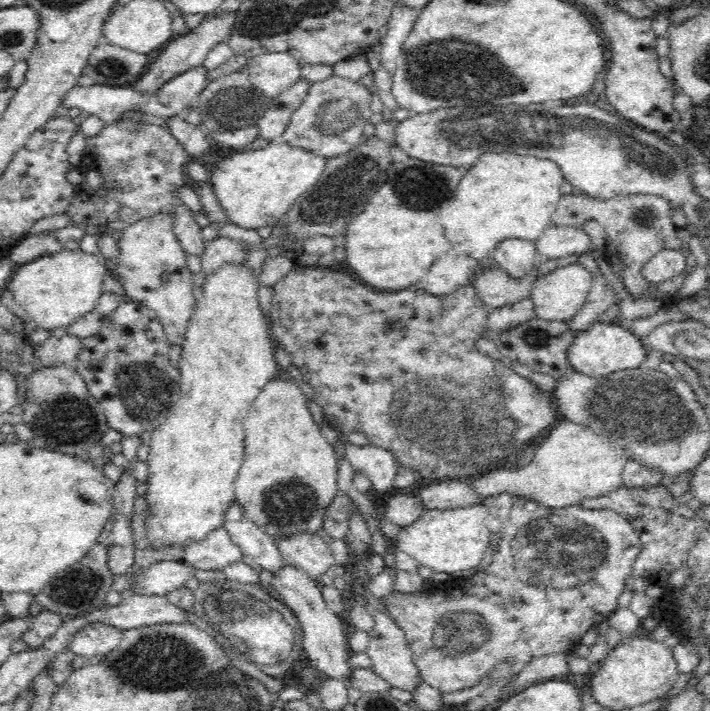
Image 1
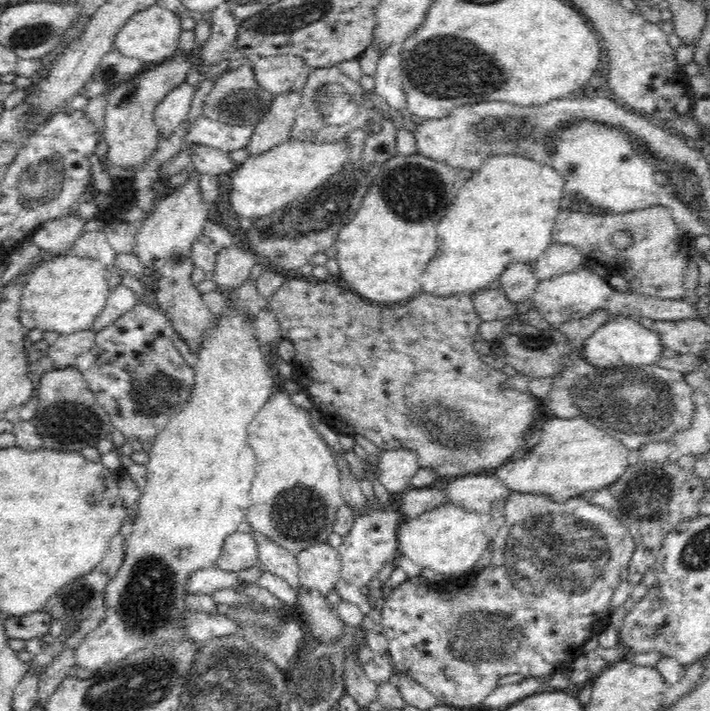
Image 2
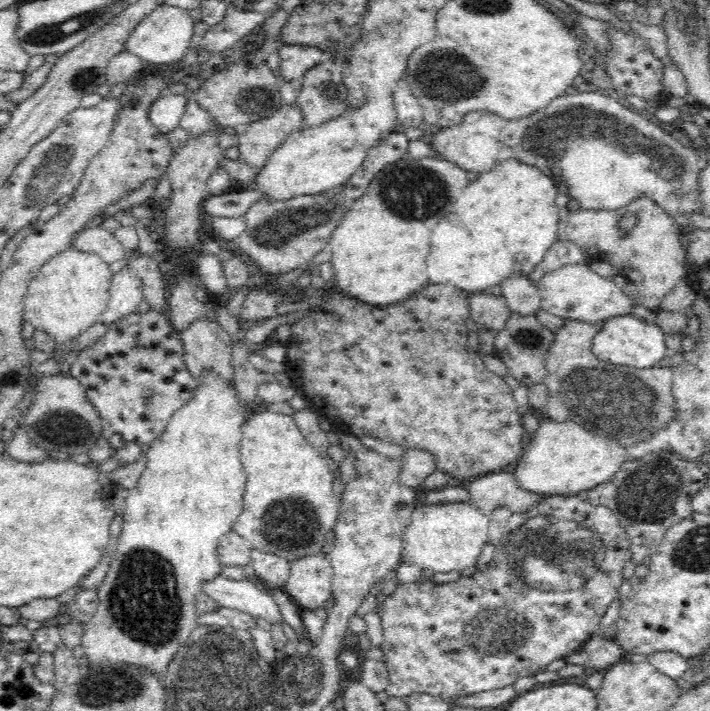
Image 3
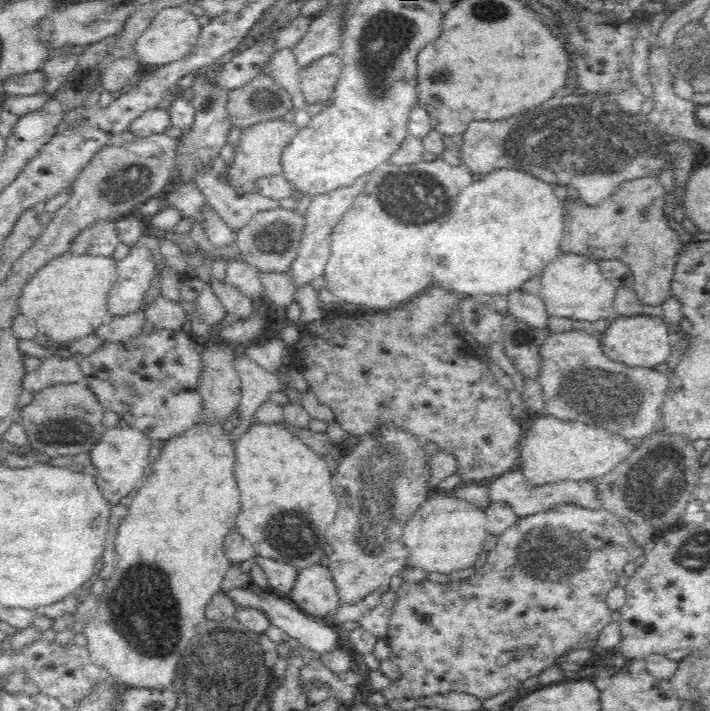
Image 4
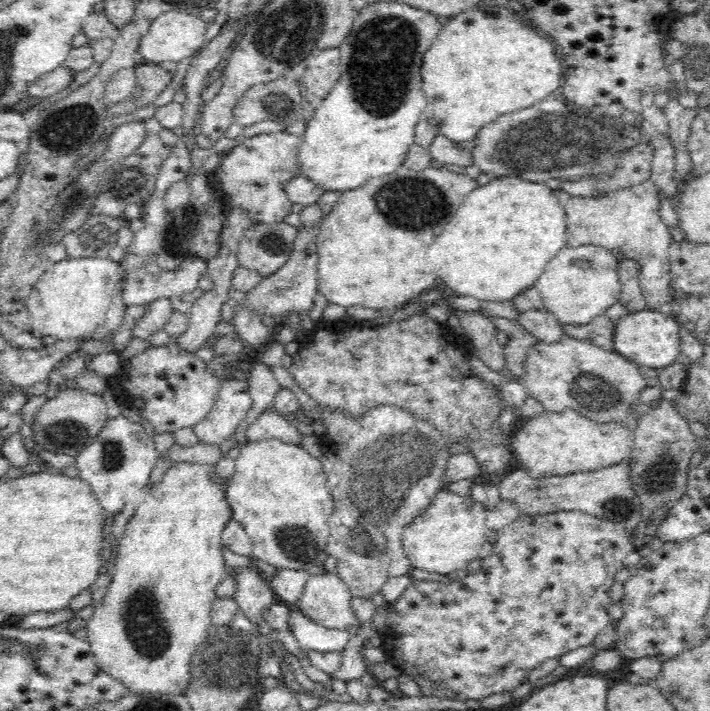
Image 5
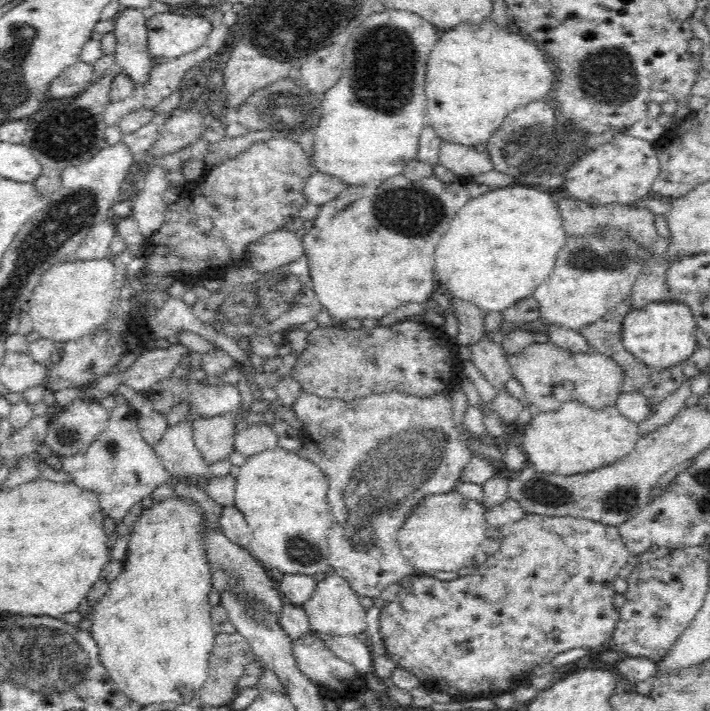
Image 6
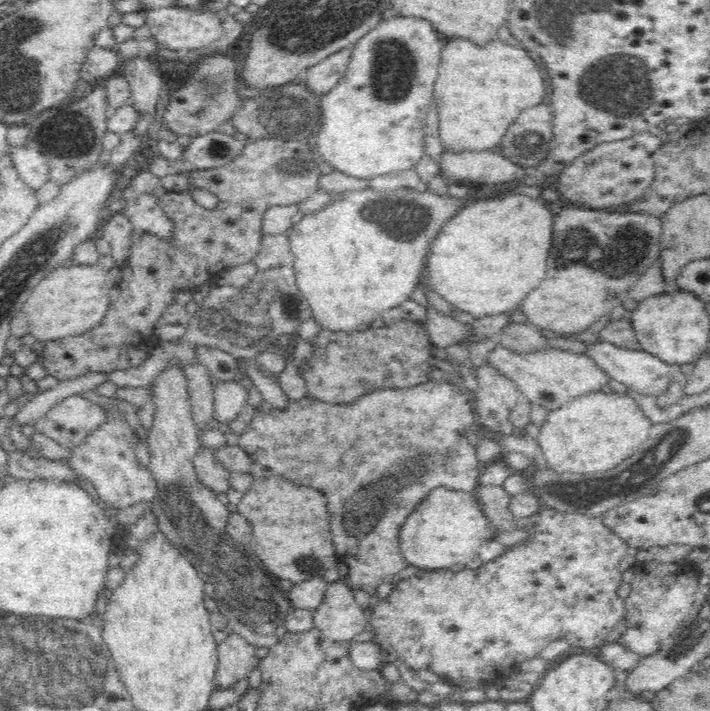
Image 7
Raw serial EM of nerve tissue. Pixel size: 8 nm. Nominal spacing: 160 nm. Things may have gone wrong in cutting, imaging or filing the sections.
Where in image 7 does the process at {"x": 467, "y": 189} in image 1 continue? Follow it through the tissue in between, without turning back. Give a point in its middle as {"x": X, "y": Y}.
{"x": 489, "y": 258}

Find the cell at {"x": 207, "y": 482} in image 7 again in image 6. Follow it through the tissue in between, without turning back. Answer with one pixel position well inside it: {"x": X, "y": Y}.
{"x": 214, "y": 438}

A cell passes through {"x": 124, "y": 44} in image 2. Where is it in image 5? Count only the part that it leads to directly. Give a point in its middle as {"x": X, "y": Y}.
{"x": 175, "y": 36}

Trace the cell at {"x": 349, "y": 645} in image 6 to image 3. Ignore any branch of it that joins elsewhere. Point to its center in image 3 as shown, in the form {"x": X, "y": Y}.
{"x": 241, "y": 595}

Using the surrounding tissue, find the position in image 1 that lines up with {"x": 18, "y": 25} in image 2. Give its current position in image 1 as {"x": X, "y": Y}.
{"x": 21, "y": 24}

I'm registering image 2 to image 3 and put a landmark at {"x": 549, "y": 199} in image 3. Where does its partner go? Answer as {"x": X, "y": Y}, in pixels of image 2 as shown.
{"x": 551, "y": 203}

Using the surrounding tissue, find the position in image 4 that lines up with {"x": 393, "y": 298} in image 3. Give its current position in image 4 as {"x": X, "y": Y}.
{"x": 393, "y": 298}

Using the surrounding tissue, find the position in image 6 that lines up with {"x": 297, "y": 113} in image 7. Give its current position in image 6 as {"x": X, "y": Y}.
{"x": 297, "y": 111}

